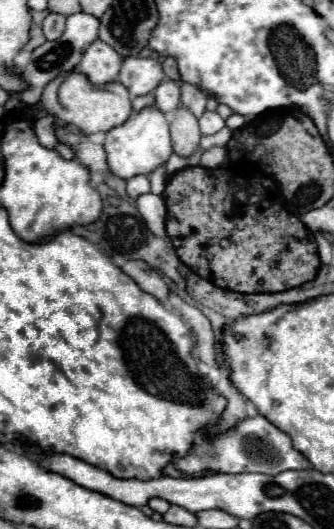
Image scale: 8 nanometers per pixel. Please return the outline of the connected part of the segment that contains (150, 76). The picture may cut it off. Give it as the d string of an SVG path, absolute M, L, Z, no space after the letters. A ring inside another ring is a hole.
M127 56L123 60L121 72L119 72L119 82L127 86L131 96L143 96L155 90L159 82L165 78L163 68L159 60L155 58L139 58L139 56Z

